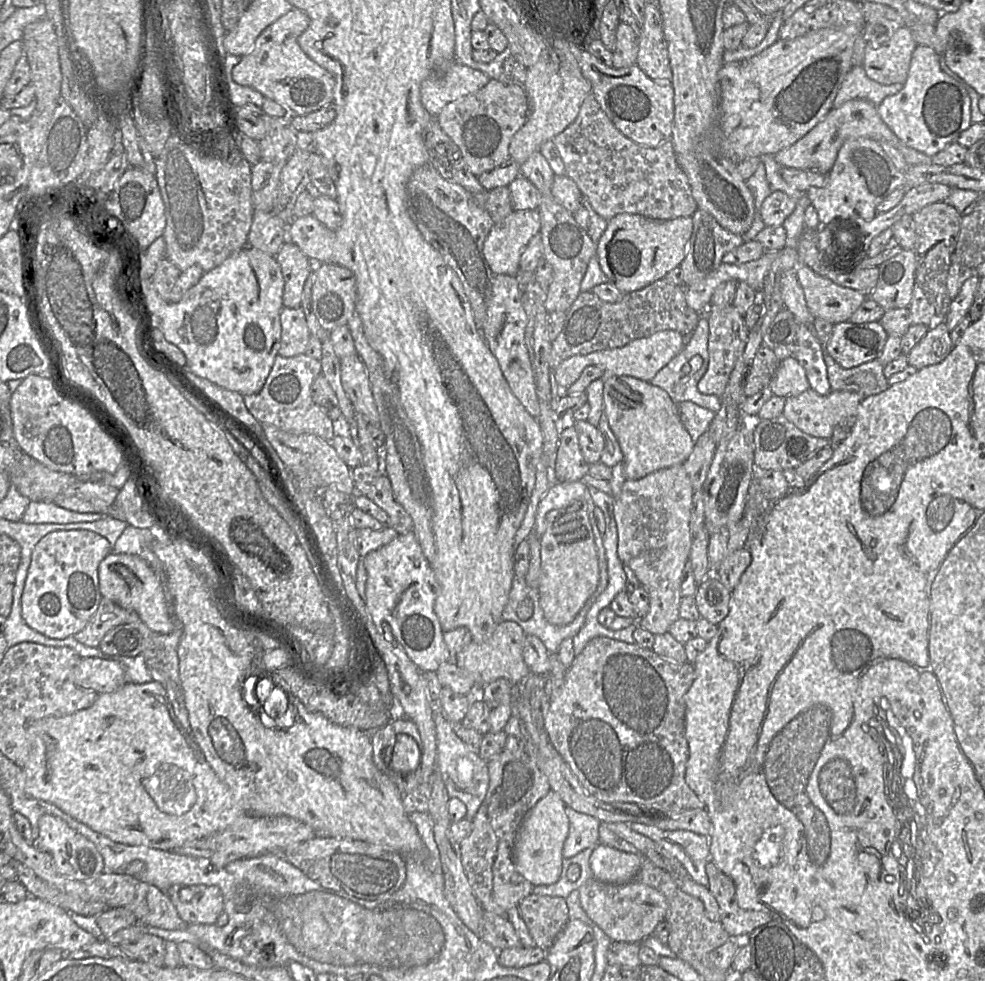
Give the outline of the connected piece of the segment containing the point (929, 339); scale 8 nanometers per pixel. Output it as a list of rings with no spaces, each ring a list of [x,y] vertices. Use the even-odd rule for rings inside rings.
[[[945,322],[929,328],[926,335],[907,354],[908,365],[918,370],[943,361],[952,351],[954,343]]]

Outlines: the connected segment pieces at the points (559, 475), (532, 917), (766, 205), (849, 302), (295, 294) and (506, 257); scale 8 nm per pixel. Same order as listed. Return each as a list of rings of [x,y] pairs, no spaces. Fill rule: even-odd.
[[[565,425],[559,434],[553,466],[554,482],[573,482],[588,474],[590,464],[581,453],[578,434],[572,425]]]
[[[531,894],[517,906],[536,946],[548,949],[571,919],[566,898]]]
[[[774,191],[765,198],[758,209],[758,217],[766,227],[781,226],[795,211],[799,196],[789,196],[780,191]]]
[[[799,265],[794,273],[809,311],[815,318],[832,324],[848,321],[867,298],[861,292],[841,286],[804,265]]]
[[[286,242],[274,256],[280,265],[283,278],[284,308],[300,307],[304,285],[313,271],[313,262],[291,242]]]
[[[538,209],[514,211],[496,222],[483,246],[483,254],[491,270],[497,275],[516,276],[520,258],[541,227]]]

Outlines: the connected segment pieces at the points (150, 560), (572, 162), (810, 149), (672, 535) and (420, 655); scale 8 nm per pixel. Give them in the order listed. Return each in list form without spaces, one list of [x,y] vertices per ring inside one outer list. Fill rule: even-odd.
[[[128,525],[113,545],[111,553],[138,555],[162,576],[161,563],[154,554],[156,540],[157,537],[150,528]]]
[[[591,93],[582,102],[573,123],[551,141],[564,162],[566,176],[575,181],[594,211],[607,221],[622,213],[669,220],[692,216],[698,209],[688,177],[677,161],[673,144],[667,141],[655,148],[637,144],[616,128]]]
[[[852,99],[838,108],[833,108],[815,127],[791,146],[774,154],[775,161],[782,168],[792,168],[827,174],[834,165],[838,151],[850,139],[868,138],[878,143],[887,142],[903,154],[909,166],[930,164],[931,157],[906,146],[883,122],[877,105],[864,99]]]
[[[683,464],[652,472],[638,480],[626,479],[612,509],[617,529],[617,554],[624,567],[630,568],[642,588],[649,594],[648,613],[637,624],[654,635],[669,633],[670,626],[678,620],[682,599],[683,570],[688,562],[693,534],[690,529],[693,486]]]
[[[414,531],[399,534],[390,543],[370,552],[363,559],[367,571],[364,603],[376,630],[383,635],[383,622],[391,629],[394,639],[402,646],[410,660],[421,672],[437,672],[441,664],[451,661],[449,650],[443,639],[443,630],[434,612],[437,583],[433,569],[426,559]]]

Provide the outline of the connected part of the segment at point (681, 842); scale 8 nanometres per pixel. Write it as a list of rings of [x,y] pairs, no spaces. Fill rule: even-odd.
[[[628,823],[635,832],[644,835],[676,858],[698,884],[708,886],[706,865],[710,861],[709,837],[687,830],[663,830],[641,823]]]

